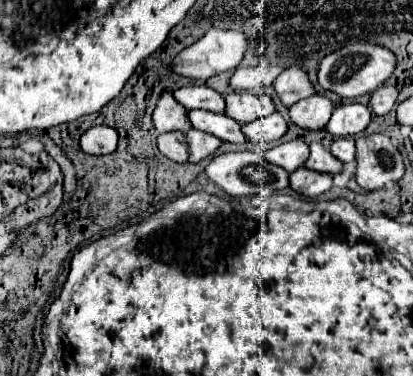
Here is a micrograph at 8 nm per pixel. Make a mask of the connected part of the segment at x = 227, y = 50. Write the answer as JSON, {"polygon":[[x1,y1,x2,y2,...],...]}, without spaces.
{"polygon":[[210,29,192,47,174,59,174,71,182,77,204,81,212,75,236,69,246,53,248,37,239,30]]}

